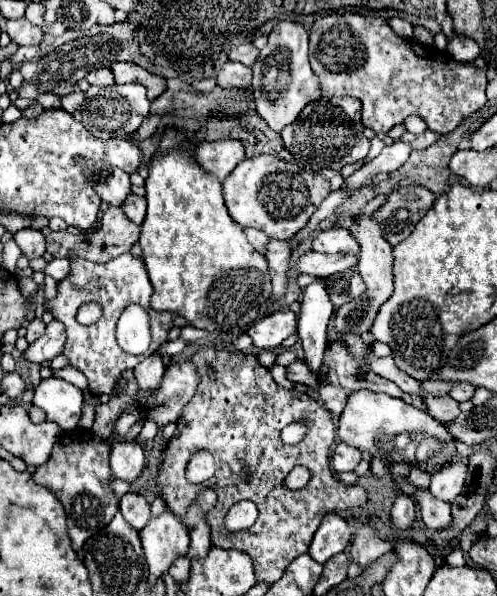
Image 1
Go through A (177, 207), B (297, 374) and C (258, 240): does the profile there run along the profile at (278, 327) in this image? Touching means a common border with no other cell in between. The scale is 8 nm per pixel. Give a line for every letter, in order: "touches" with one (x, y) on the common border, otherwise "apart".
A: touches (252, 324)
B: apart
C: apart

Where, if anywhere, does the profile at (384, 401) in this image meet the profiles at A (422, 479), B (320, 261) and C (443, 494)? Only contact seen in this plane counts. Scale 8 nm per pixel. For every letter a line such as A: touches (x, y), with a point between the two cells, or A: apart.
A: touches (421, 468)
B: apart
C: touches (444, 466)

